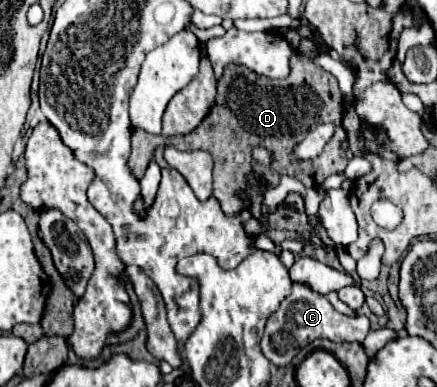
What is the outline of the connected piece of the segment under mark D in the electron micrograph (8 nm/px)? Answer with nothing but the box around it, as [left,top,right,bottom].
[168,52,346,216]

